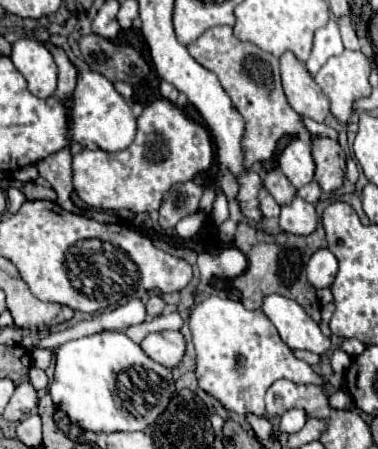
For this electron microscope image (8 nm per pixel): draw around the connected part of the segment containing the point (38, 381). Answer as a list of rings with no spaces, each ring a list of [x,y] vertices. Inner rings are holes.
[[[36,366],[30,368],[28,378],[30,378],[30,384],[32,384],[36,390],[44,390],[44,388],[48,386],[48,376],[46,376],[46,372],[40,370],[40,368],[36,368]]]

